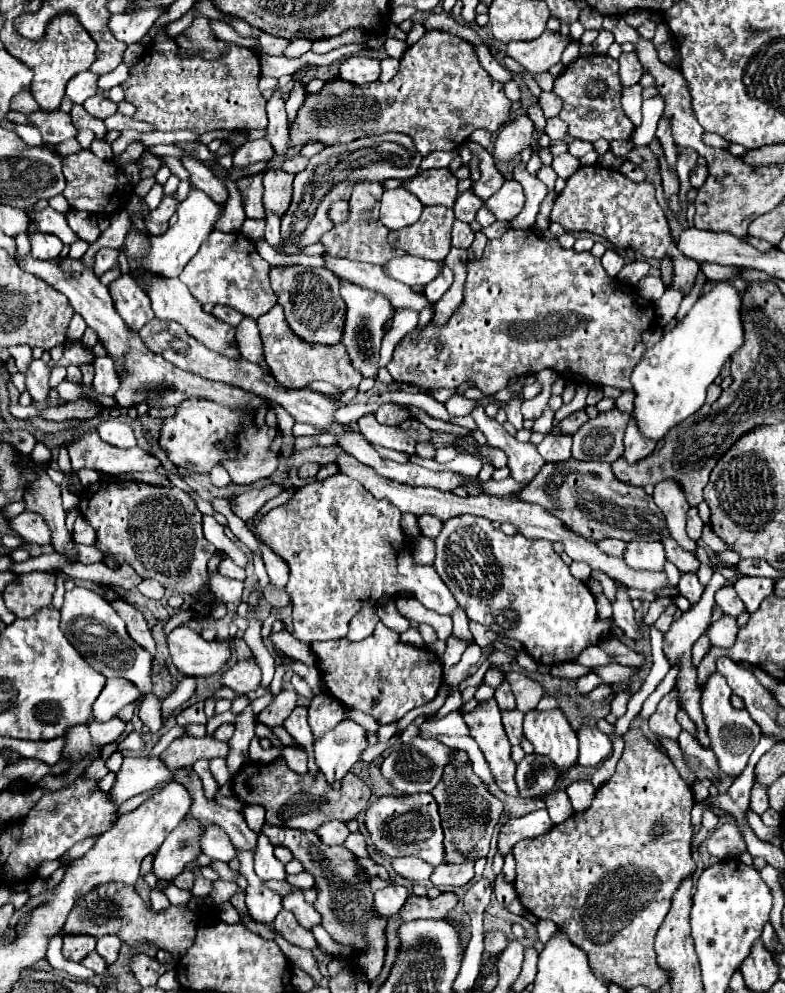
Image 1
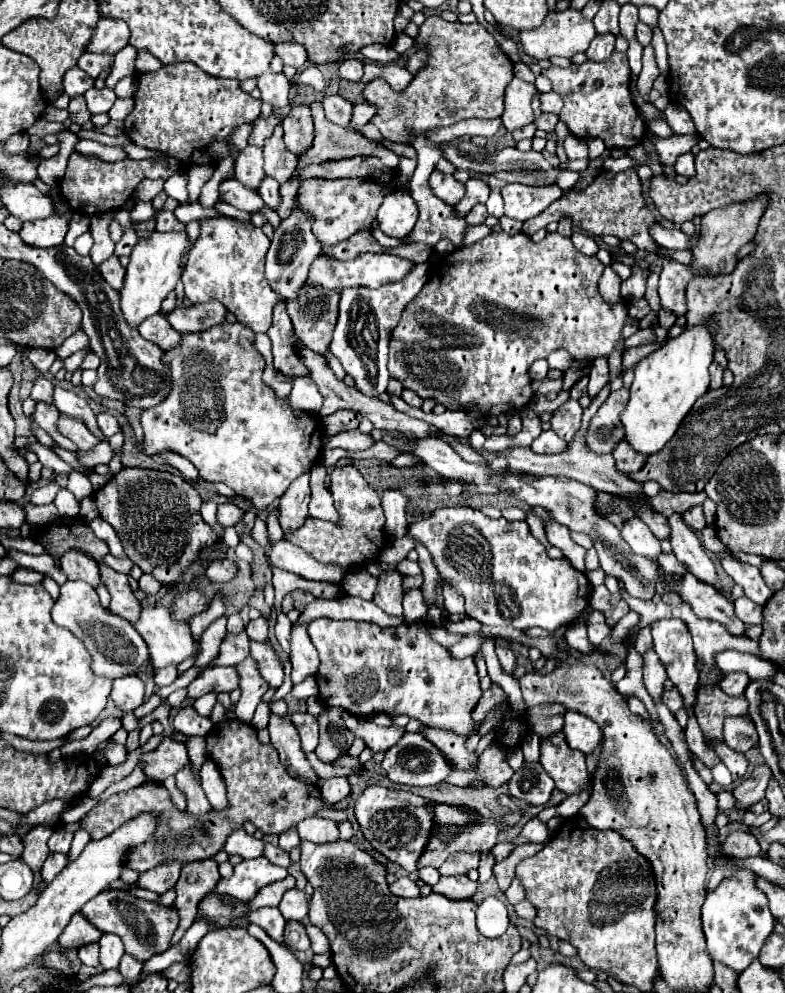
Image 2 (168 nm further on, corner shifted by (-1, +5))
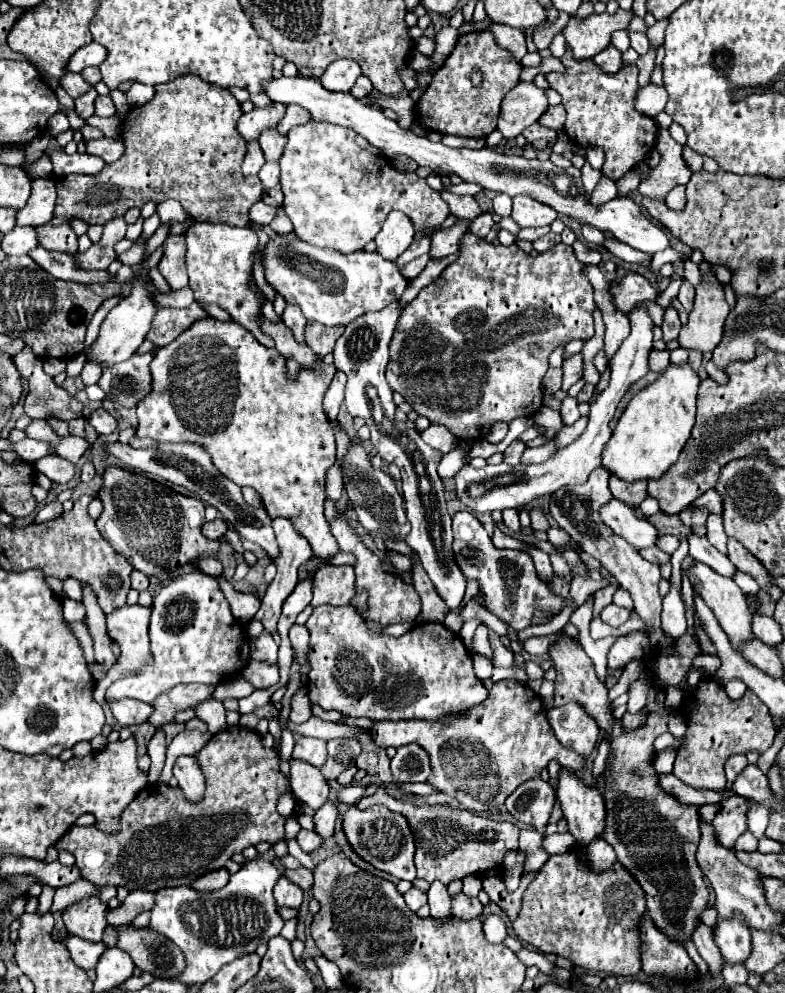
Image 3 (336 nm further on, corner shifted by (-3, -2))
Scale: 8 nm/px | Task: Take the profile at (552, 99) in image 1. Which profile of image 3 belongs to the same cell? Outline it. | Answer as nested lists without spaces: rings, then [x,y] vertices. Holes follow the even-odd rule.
[[[556,105],[556,107],[548,107],[548,111],[538,119],[538,123],[544,125],[544,127],[550,127],[550,129],[560,131],[564,127],[564,119],[566,119],[564,107],[562,105]]]

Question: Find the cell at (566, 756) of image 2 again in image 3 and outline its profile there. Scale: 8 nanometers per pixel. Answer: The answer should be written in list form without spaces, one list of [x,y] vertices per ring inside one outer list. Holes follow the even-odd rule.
[[[560,769],[558,801],[562,803],[568,831],[580,845],[588,845],[604,835],[606,807],[598,789],[586,787],[576,775],[568,775],[568,771]]]

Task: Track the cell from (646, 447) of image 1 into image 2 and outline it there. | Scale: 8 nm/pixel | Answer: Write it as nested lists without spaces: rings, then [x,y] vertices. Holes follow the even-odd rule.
[[[622,440],[616,450],[614,450],[614,458],[616,458],[616,466],[618,470],[622,470],[624,474],[636,472],[638,468],[642,468],[642,464],[646,462],[646,456],[636,452],[626,440]]]

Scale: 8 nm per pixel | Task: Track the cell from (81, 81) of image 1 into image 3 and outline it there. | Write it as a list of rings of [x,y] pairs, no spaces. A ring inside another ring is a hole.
[[[66,73],[66,75],[60,79],[60,85],[64,87],[64,91],[66,91],[72,99],[84,95],[84,93],[90,89],[90,85],[84,83],[84,79],[82,79],[78,73]]]

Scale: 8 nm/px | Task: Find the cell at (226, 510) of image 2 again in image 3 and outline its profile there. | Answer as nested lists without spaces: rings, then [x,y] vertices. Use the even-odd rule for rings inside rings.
[[[214,519],[214,521],[206,521],[202,525],[202,535],[208,537],[208,539],[220,539],[224,533],[228,531],[228,525],[222,521],[222,519]]]

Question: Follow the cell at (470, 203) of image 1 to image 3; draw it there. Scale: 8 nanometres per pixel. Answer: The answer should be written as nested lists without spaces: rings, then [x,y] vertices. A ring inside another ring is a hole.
[[[482,213],[480,217],[476,217],[476,219],[470,223],[468,231],[472,231],[472,233],[474,233],[474,235],[478,235],[478,237],[486,237],[492,225],[494,225],[492,215],[490,215],[490,213]]]

